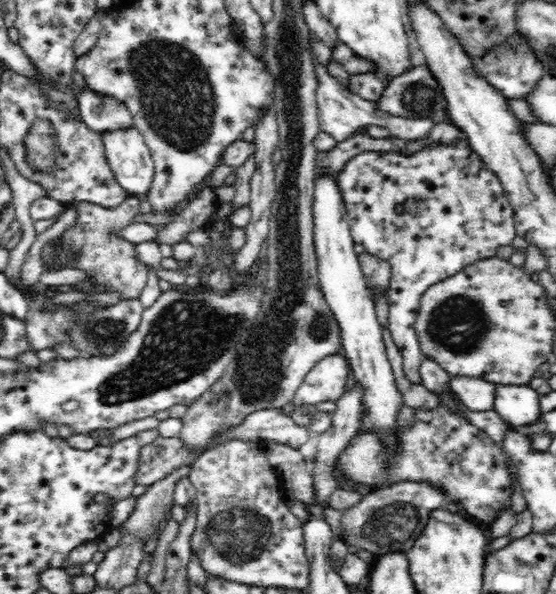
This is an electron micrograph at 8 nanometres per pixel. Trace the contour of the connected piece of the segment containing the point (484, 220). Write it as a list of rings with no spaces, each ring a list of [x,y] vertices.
[[[459,140],[452,144],[441,144],[434,146],[426,146],[420,152],[415,154],[404,155],[401,152],[361,152],[354,158],[351,158],[344,167],[338,172],[336,177],[336,188],[340,190],[341,205],[344,207],[345,218],[350,224],[350,233],[352,239],[357,244],[363,244],[365,251],[371,255],[377,255],[381,259],[387,261],[391,265],[391,281],[388,296],[389,314],[387,315],[387,329],[392,336],[393,342],[403,355],[403,372],[407,380],[413,384],[421,383],[419,367],[425,358],[420,351],[420,344],[414,327],[415,319],[419,310],[420,296],[425,293],[429,285],[436,284],[441,278],[453,276],[459,272],[465,265],[474,261],[483,260],[486,257],[495,256],[499,246],[511,245],[513,238],[516,236],[514,227],[514,212],[503,192],[503,185],[499,182],[497,175],[485,167],[482,158],[470,148],[468,141]]]

